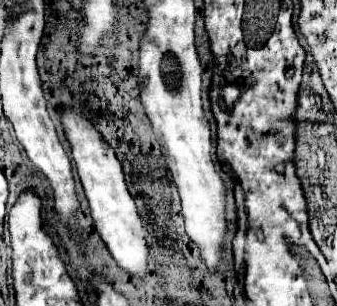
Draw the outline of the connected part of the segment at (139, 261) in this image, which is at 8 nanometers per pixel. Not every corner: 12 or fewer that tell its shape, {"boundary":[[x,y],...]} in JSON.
{"boundary":[[61,123],[95,229],[117,265],[149,275],[149,247],[121,163],[99,131]]}

